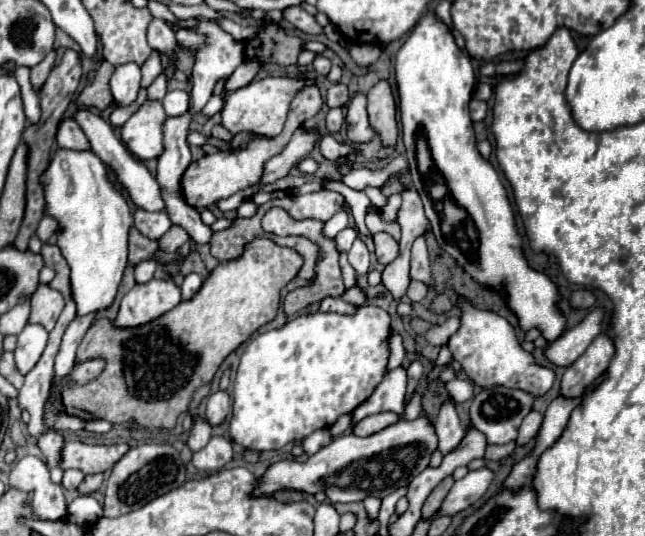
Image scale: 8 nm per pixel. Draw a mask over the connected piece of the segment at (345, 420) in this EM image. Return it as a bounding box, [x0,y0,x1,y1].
[329,412,353,436]

